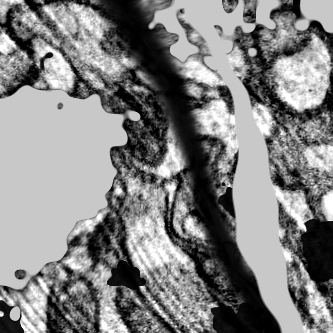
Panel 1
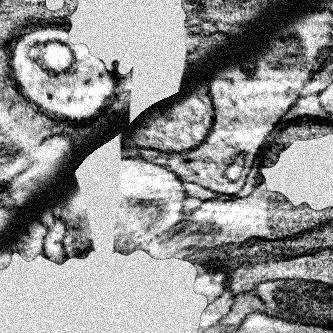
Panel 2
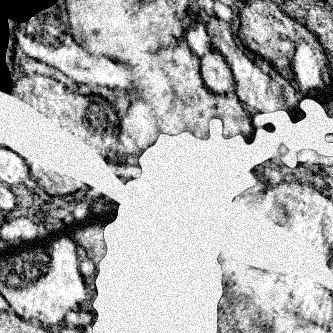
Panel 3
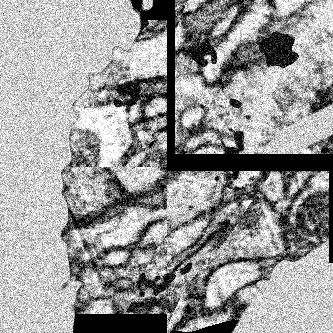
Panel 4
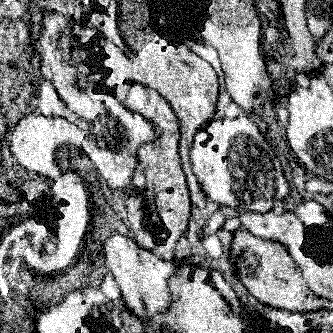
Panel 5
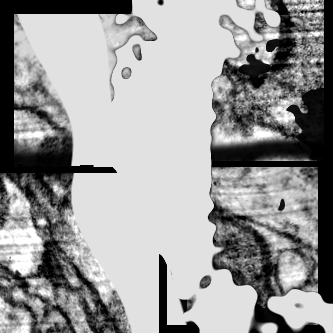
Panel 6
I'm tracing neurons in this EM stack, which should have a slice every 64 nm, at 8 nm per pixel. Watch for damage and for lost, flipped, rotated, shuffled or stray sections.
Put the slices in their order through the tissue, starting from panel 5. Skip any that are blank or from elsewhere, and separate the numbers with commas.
5, 2, 6, 1, 4, 3

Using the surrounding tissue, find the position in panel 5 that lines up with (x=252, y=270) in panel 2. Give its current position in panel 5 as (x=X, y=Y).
(x=296, y=44)

